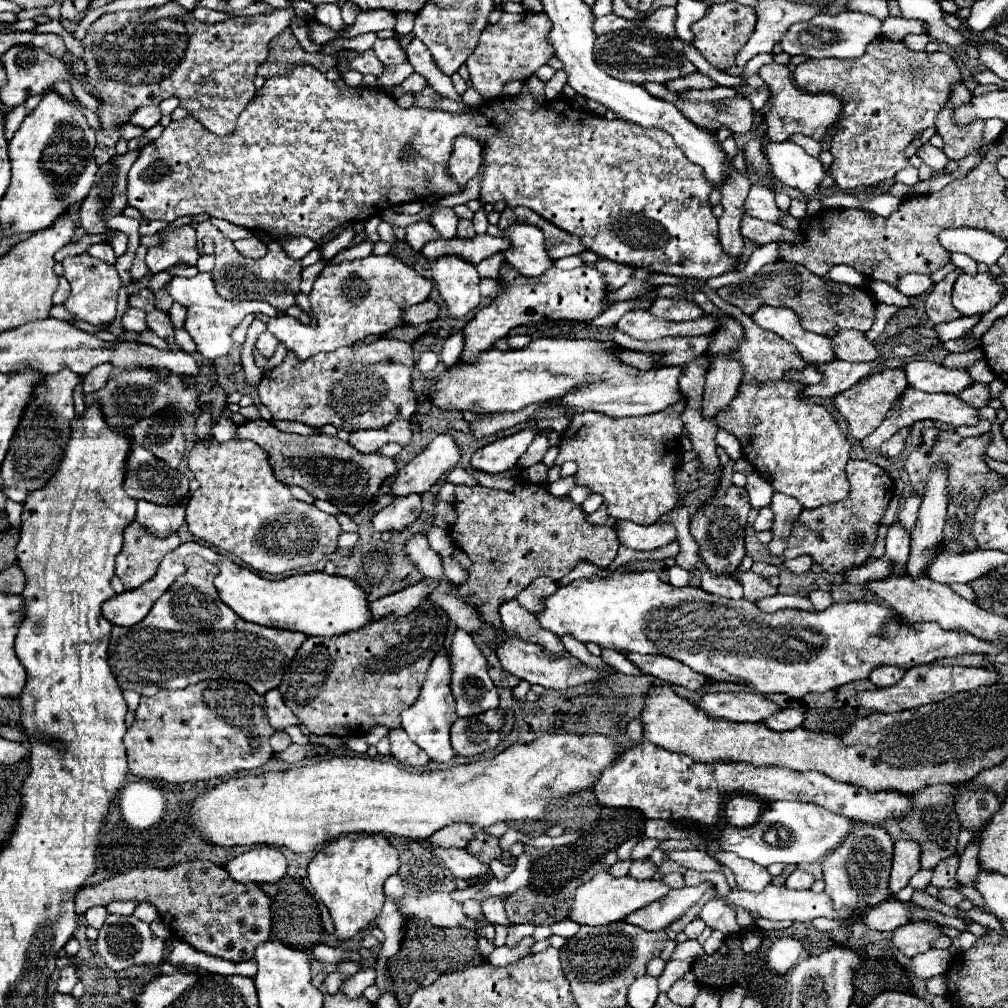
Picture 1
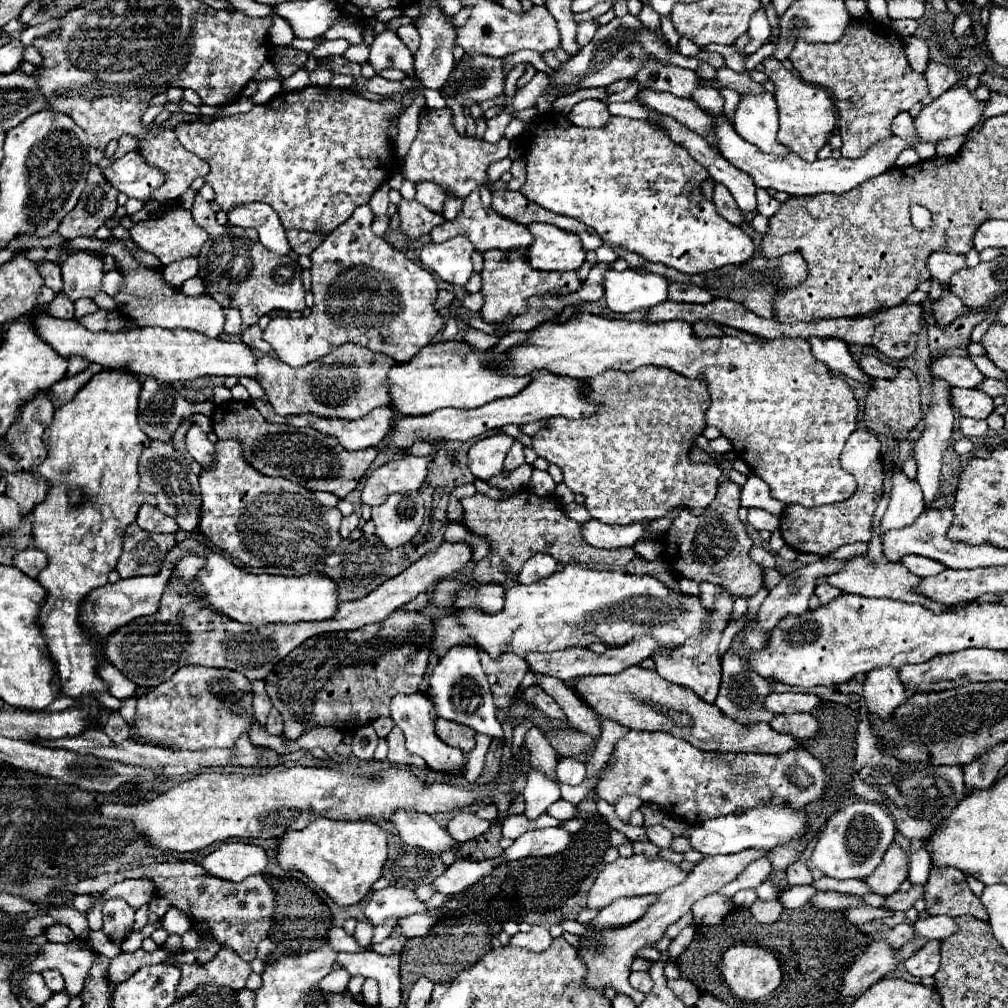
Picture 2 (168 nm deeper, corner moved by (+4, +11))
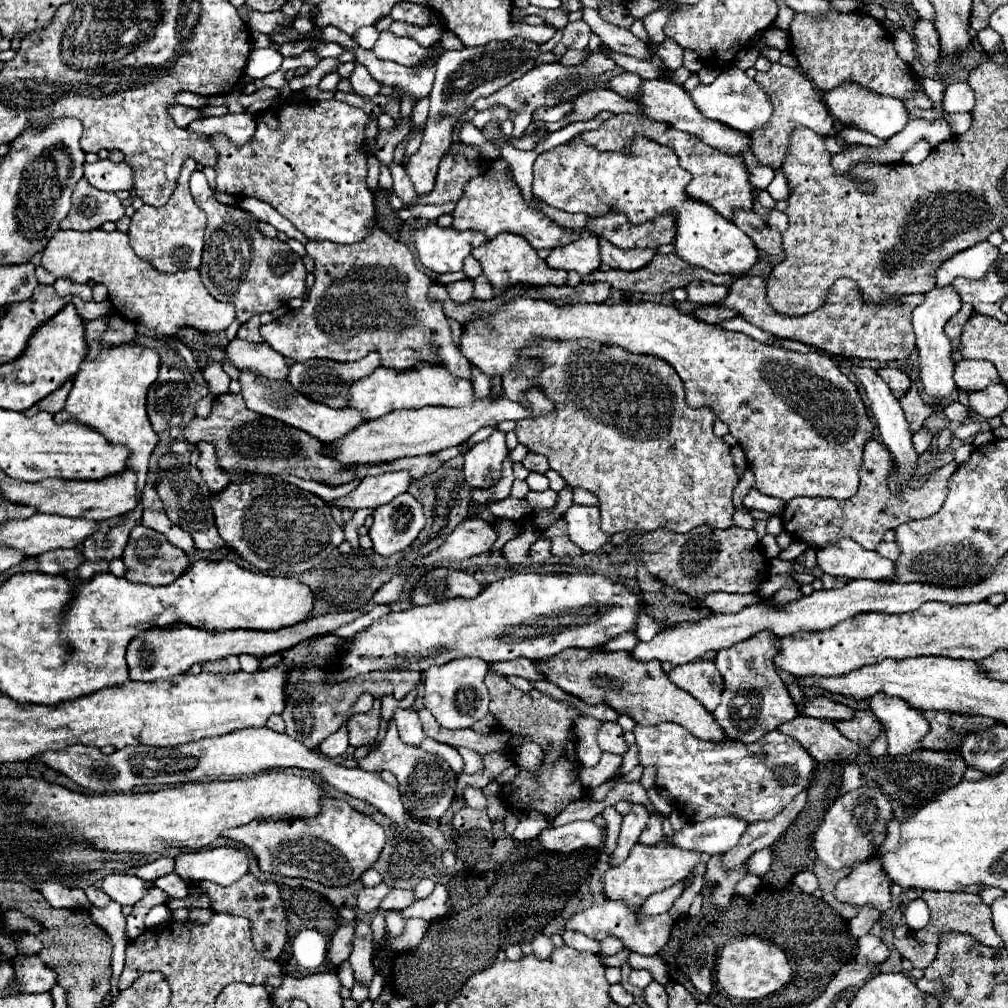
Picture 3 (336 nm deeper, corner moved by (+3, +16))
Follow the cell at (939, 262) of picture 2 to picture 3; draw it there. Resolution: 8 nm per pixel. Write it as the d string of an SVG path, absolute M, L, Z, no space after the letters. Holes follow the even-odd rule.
M980 242L964 252L958 252L938 268L936 284L940 286L952 284L952 280L958 276L982 278L988 272L990 264L996 260L996 256L998 256L998 248L988 242Z

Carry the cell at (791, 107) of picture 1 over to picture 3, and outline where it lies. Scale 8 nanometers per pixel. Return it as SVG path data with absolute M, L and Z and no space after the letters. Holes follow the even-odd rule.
M774 62L768 72L758 72L754 80L768 94L774 114L762 128L752 132L752 136L750 136L752 138L752 152L760 164L770 166L772 170L780 170L782 160L786 156L788 138L790 138L790 132L794 126L802 124L802 126L812 128L814 132L820 132L822 136L828 136L830 130L834 128L834 118L830 116L830 112L822 100L822 92L796 68L786 68L786 66L780 66L778 62Z

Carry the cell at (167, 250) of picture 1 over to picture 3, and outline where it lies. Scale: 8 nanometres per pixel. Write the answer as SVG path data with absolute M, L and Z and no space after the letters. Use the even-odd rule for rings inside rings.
M186 160L180 170L180 176L178 176L178 186L172 192L172 198L168 200L168 204L162 208L142 206L140 210L134 212L130 228L128 228L130 246L134 248L134 252L142 260L150 262L162 274L174 274L178 270L190 270L190 268L200 266L202 248L205 245L206 216L196 206L196 202L192 200L192 194L188 190L188 178L194 170L196 170L196 162Z

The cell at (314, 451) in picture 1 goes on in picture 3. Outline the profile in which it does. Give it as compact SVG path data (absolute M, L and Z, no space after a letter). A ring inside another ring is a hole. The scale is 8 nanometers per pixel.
M222 394L212 402L212 410L208 418L192 418L184 426L184 440L186 442L210 442L216 450L218 464L226 472L252 472L252 474L292 474L298 478L308 480L336 480L340 476L338 468L344 466L336 458L324 456L322 442L314 436L296 430L284 422L278 422L274 418L262 416L258 412L252 412L246 408L240 394Z

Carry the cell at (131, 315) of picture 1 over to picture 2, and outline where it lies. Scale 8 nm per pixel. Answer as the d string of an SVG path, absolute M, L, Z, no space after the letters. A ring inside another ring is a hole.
M99 292L97 295L93 298L93 301L97 303L98 307L100 309L105 309L105 311L117 311L117 301L113 299L113 297L109 297L107 293Z

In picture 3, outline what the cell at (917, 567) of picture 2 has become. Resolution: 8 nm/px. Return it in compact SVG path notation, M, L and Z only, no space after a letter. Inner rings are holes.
M882 542L882 544L878 544L876 552L878 552L880 556L888 558L888 560L896 560L896 558L898 558L898 554L900 554L900 552L898 552L896 542Z

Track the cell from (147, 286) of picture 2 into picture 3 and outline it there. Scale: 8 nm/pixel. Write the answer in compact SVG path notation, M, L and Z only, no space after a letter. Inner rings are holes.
M58 230L48 242L40 266L52 272L56 278L66 276L76 282L96 282L108 288L108 300L118 314L132 322L140 322L148 328L176 336L182 328L194 328L202 334L222 332L234 322L234 308L228 302L214 300L200 280L198 270L178 272L174 276L162 276L148 262L140 260L124 232L76 232Z

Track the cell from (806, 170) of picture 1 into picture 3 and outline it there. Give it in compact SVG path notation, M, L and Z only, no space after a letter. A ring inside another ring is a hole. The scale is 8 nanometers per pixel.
M736 66L724 70L708 86L698 84L688 94L690 94L696 110L702 112L706 118L722 122L722 124L726 124L730 128L736 128L740 132L746 132L746 134L752 134L756 128L766 124L770 120L770 116L772 116L772 104L768 102L766 92L752 78L748 78L740 68L736 68Z

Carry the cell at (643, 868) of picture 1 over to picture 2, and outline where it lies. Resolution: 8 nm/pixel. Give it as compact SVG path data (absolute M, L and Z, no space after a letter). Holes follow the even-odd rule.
M635 841L633 843L633 849L635 849L635 853L639 853L639 855L643 855L643 857L647 857L647 859L655 859L657 855L659 855L659 847L657 845L653 845L651 841L645 841L645 843L639 843L639 841Z

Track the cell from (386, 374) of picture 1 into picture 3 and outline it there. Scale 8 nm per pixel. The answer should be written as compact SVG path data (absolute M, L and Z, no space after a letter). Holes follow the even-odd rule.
M370 352L368 356L364 356L362 360L358 362L352 362L352 364L336 364L334 360L308 360L308 362L302 362L302 364L292 364L290 366L290 374L288 374L288 382L290 382L290 376L292 376L292 386L308 396L310 400L314 402L320 402L320 404L326 404L330 408L342 408L344 406L344 400L348 400L348 388L352 382L372 374L380 364L380 356L376 356L376 352Z

